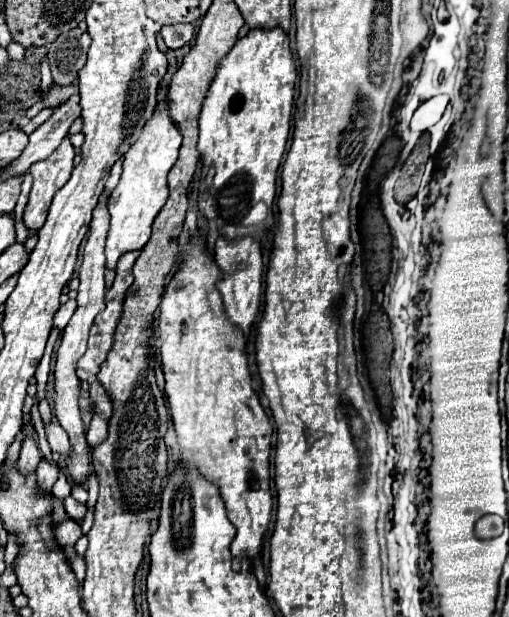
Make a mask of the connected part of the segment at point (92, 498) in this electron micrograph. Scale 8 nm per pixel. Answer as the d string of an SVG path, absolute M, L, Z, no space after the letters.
M89 474L87 478L87 490L89 490L89 500L87 500L87 506L93 506L97 502L97 488L99 488L99 480L97 480L97 474Z

